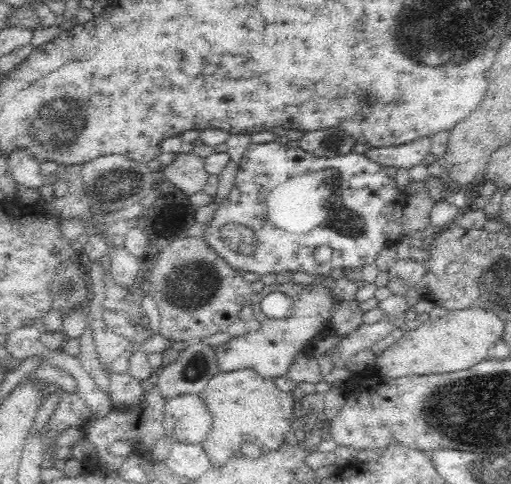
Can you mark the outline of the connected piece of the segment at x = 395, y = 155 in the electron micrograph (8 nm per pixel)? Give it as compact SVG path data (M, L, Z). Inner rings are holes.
M430 137L416 139L404 145L390 147L368 148L364 151L372 161L386 166L389 170L404 167L410 169L424 161L424 157L431 153Z

